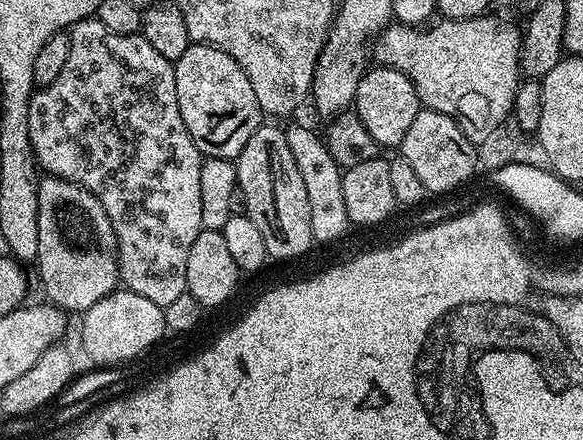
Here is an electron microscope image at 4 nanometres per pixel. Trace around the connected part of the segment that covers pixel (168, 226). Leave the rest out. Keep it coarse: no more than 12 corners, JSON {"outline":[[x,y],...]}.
{"outline":[[97,16],[31,96],[35,161],[84,186],[119,277],[187,293],[201,164],[172,59]]}

